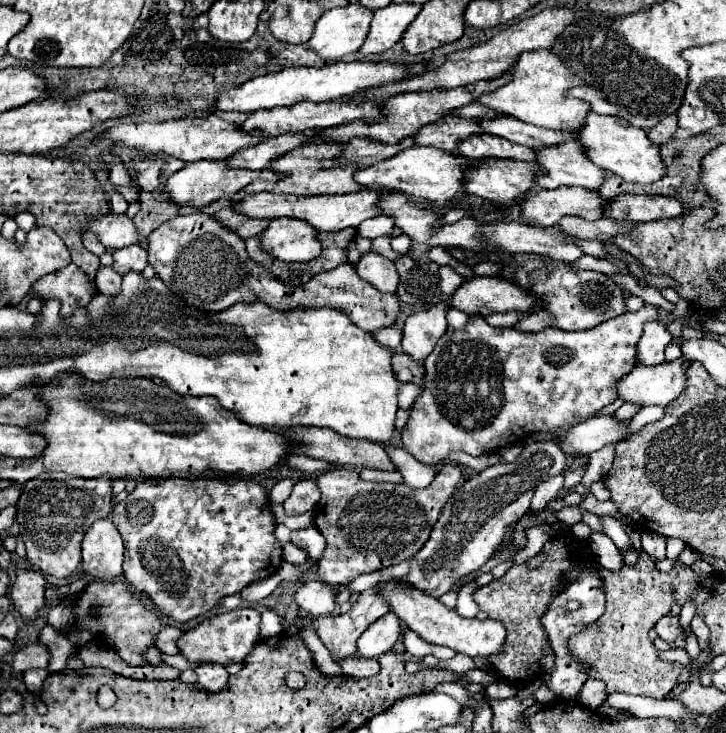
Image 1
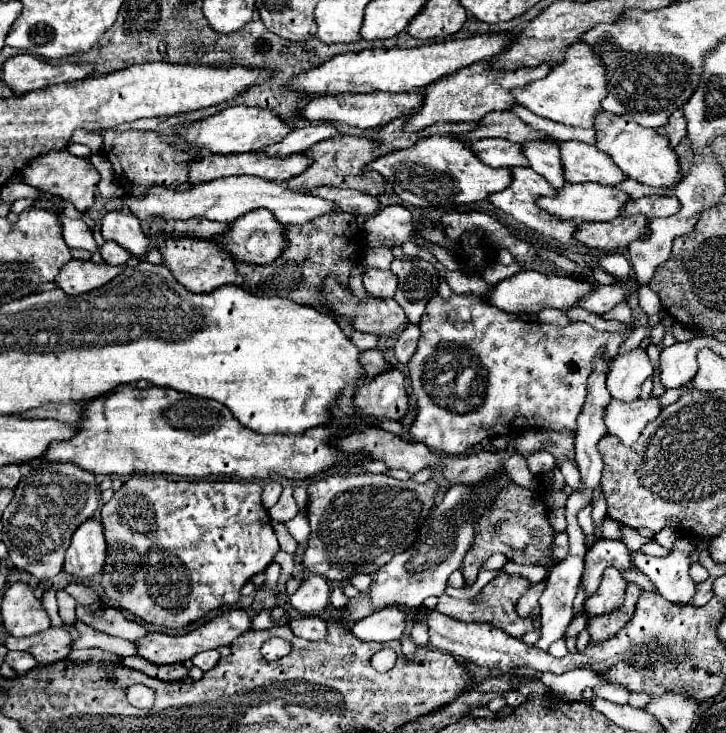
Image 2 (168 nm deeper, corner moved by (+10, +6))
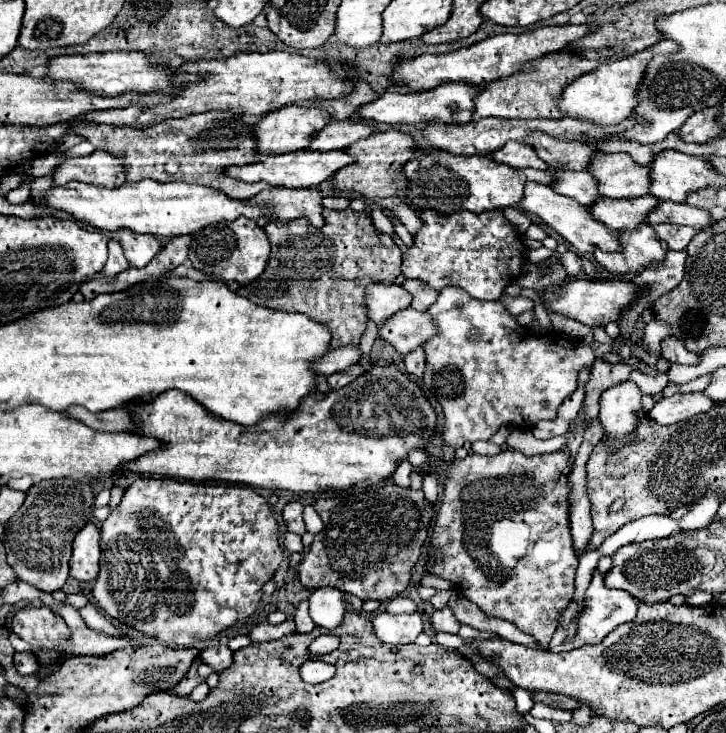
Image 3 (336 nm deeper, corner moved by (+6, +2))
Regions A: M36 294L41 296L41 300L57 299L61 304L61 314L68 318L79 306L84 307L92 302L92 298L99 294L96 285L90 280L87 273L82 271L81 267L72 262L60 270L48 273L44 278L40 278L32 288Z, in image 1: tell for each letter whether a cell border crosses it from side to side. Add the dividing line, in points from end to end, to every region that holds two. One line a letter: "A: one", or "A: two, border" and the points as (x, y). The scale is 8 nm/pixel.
A: one

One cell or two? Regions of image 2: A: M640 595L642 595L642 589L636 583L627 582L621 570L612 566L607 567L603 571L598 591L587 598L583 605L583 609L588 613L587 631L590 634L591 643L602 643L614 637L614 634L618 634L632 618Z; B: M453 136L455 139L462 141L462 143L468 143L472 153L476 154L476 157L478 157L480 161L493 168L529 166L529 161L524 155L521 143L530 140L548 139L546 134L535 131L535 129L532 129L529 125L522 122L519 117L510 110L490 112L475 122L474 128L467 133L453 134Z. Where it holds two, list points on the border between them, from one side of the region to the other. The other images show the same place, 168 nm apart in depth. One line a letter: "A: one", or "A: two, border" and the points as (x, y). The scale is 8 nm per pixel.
A: two, border (627, 582), (623, 601), (617, 608), (589, 618)
B: two, border (520, 144), (506, 138), (485, 137), (476, 140), (470, 145)

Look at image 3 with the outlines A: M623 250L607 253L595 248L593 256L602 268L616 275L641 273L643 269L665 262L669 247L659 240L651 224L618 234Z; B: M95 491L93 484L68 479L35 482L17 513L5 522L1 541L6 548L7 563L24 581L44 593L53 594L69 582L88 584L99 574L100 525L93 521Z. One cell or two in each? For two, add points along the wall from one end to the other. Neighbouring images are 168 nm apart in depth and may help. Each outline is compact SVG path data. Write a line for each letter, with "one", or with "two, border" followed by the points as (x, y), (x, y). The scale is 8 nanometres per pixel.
A: one
B: two, border (92, 521), (89, 521), (71, 542), (68, 559), (70, 580)

